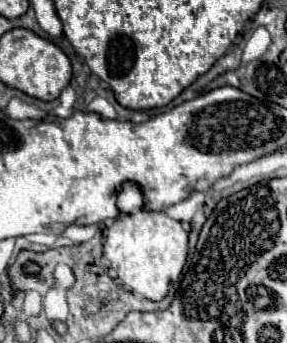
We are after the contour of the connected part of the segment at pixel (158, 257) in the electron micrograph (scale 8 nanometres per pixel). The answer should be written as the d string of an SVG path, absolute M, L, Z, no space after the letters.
M124 183L118 193L120 217L104 231L104 257L116 271L122 287L140 293L150 301L162 301L170 285L180 277L188 257L188 233L184 227L158 211L140 211L142 191L134 183Z

